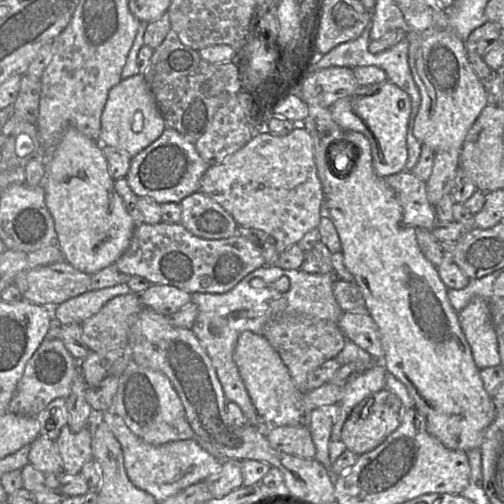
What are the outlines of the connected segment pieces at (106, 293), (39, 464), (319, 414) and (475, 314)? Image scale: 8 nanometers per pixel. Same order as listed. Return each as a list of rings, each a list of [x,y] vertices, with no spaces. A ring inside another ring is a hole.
[[[126,283],[97,290],[89,290],[54,307],[53,318],[60,324],[76,323],[97,314],[112,298],[132,292]]]
[[[39,435],[31,444],[29,464],[42,473],[63,474],[63,461],[57,443]]]
[[[338,404],[325,405],[316,408],[308,415],[308,427],[316,448],[315,460],[326,469],[330,469],[332,462],[329,456],[331,431],[338,415]]]
[[[474,297],[458,313],[458,317],[478,369],[500,365],[497,336],[489,302],[481,297]]]

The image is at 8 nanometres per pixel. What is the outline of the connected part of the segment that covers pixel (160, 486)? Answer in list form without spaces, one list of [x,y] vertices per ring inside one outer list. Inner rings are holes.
[[[112,411],[95,414],[94,418],[104,421],[120,443],[125,470],[131,482],[152,495],[157,501],[163,501],[193,484],[219,473],[223,467],[222,462],[204,450],[193,439],[152,445],[134,434],[124,420]]]

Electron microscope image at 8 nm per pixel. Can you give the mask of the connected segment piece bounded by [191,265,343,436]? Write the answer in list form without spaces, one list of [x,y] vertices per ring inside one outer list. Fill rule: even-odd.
[[[265,265],[248,274],[226,293],[191,294],[191,301],[198,310],[191,329],[210,356],[227,401],[236,403],[244,413],[248,424],[257,427],[265,436],[267,433],[265,427],[268,427],[268,423],[257,412],[234,361],[237,340],[244,331],[263,336],[266,324],[282,315],[300,314],[337,323],[343,310],[333,294],[333,284],[336,279],[338,278],[334,273],[315,274],[300,269],[290,270],[276,265]],[[284,276],[289,278],[290,285],[287,291],[281,292],[274,287],[274,284]],[[254,278],[261,279],[264,287],[252,287],[251,280]]]

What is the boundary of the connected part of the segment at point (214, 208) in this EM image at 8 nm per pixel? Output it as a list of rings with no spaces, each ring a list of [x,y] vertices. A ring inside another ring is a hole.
[[[197,191],[180,203],[180,223],[192,234],[203,239],[225,239],[238,235],[239,225],[216,201]]]

